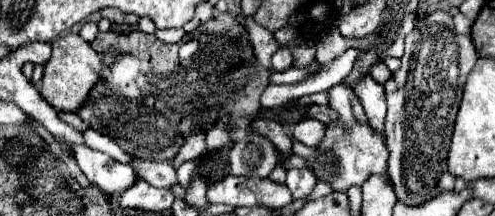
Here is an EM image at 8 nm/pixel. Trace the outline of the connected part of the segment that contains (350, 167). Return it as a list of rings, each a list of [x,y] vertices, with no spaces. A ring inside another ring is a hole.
[[[335,85],[329,89],[329,101],[329,107],[339,113],[339,125],[349,127],[327,127],[327,135],[317,147],[299,149],[299,145],[293,145],[293,153],[307,157],[309,169],[315,173],[315,177],[327,179],[335,191],[347,191],[351,185],[363,185],[373,173],[387,173],[389,151],[385,147],[385,139],[373,135],[373,131],[369,129],[367,117],[361,109],[361,101],[357,101],[355,93],[345,85]]]

